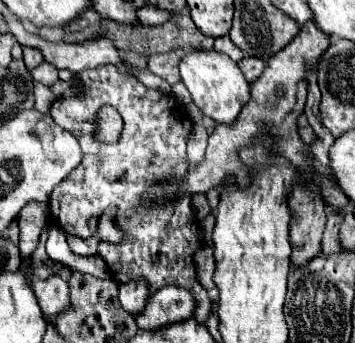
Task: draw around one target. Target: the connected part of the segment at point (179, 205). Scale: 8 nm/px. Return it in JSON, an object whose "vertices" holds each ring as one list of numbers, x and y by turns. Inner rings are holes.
{"vertices":[[102,65,94,71,84,71,80,79,86,83,86,91,80,97,56,99,50,109,50,117,66,131,70,131,82,147,86,161,72,171,50,195,52,221,68,235,88,239,98,233,98,219,106,207,118,207,118,223,124,221,126,241,112,245,100,241,98,255,108,263,112,277,118,283,132,279,146,279,148,291,154,295,160,287,178,285,188,287,196,295,198,323,206,323,212,301,208,291,198,283,192,265,192,255,202,247,198,235,198,223,192,213,190,197,180,193,176,203,150,203,144,205,144,195,156,183,168,187,168,183,182,181,188,173,186,141,192,131,192,121,172,95,144,87,138,79,124,75,116,65],[104,105,114,105,124,119,124,131,116,143,102,143,96,137,98,111]]}

